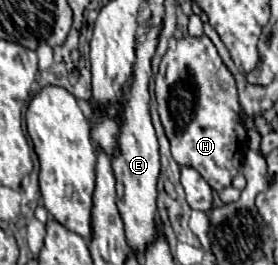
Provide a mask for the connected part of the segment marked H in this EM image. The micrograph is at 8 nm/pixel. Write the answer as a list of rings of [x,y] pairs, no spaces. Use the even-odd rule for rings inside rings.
[[[203,34],[199,38],[185,36],[175,40],[175,44],[167,50],[159,64],[159,72],[155,76],[155,96],[159,104],[159,116],[161,124],[165,128],[167,140],[171,144],[171,154],[177,160],[179,166],[193,166],[205,182],[213,190],[221,190],[231,184],[233,176],[241,168],[241,160],[245,156],[245,142],[247,142],[247,130],[243,126],[243,108],[237,98],[237,86],[235,78],[229,72],[229,68],[223,64],[221,56],[217,54],[217,48],[213,42]]]

